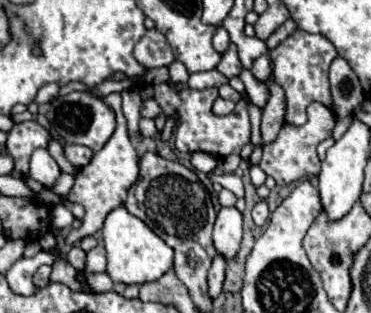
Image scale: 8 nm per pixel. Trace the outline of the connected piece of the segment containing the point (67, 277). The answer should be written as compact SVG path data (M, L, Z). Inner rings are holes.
M62 259L54 263L54 267L52 267L52 275L50 275L50 281L52 281L52 283L54 283L54 281L64 283L64 285L68 285L72 291L86 291L86 289L80 285L80 281L76 279L76 269L74 269L70 263L62 261Z

